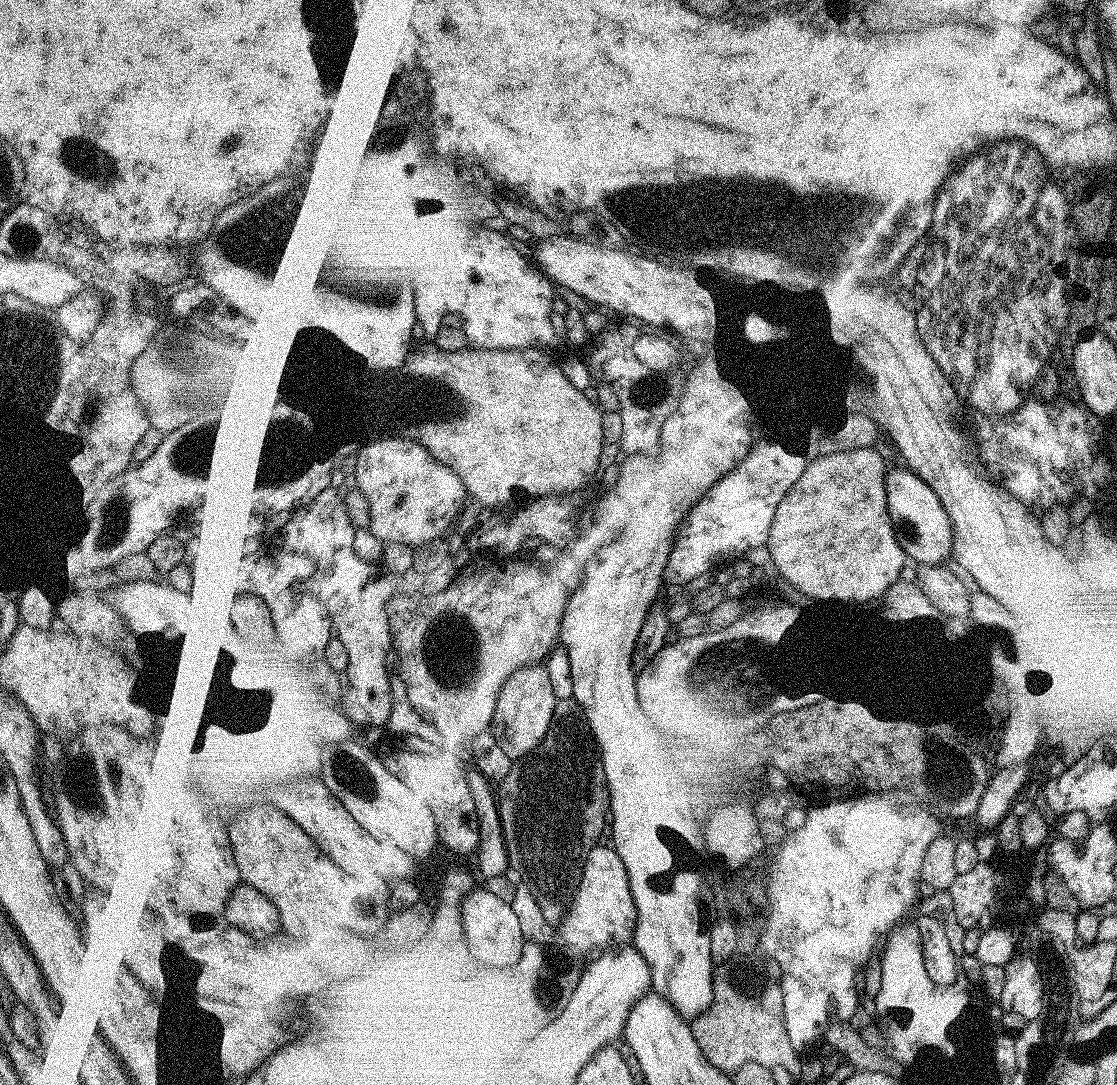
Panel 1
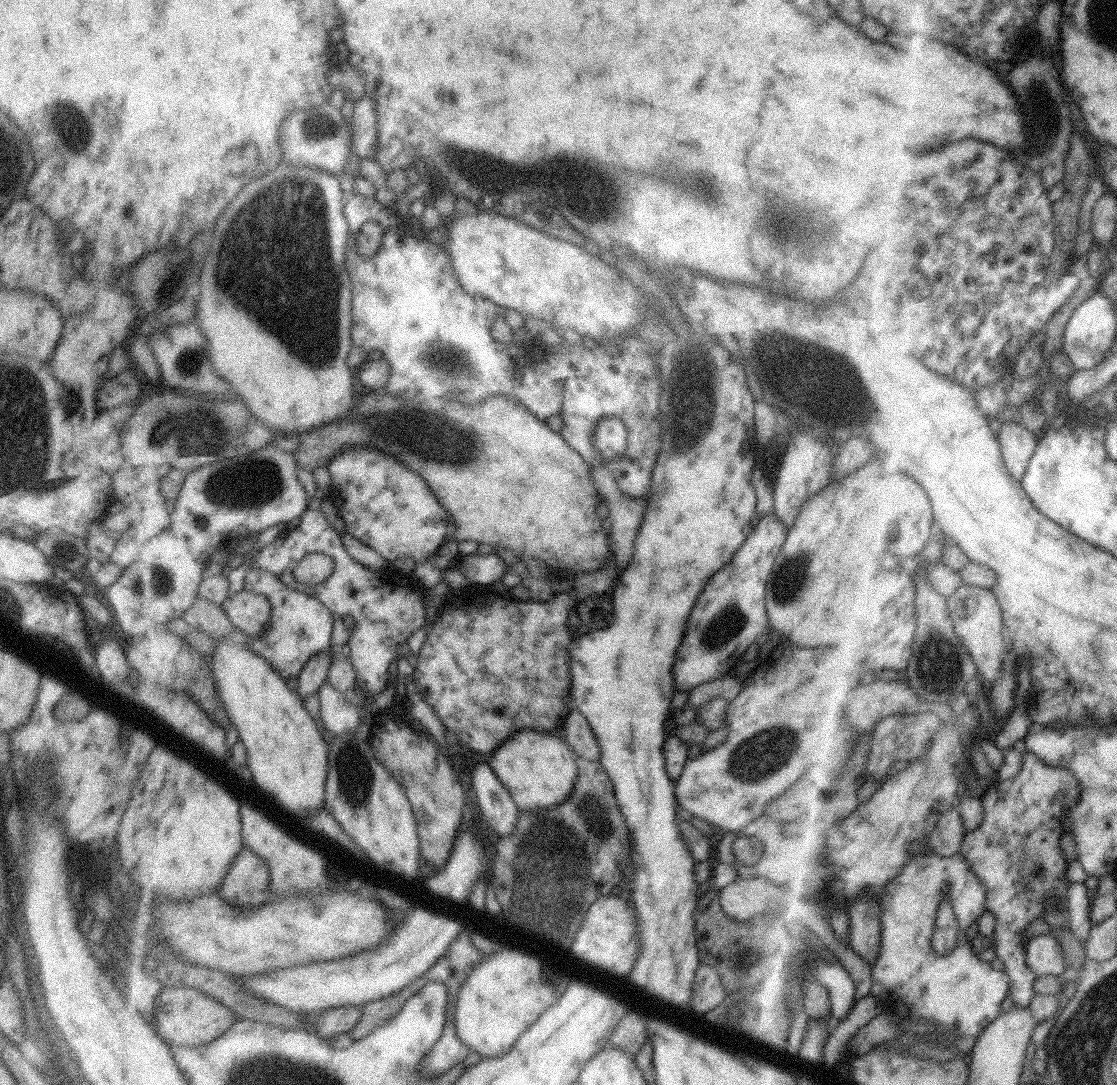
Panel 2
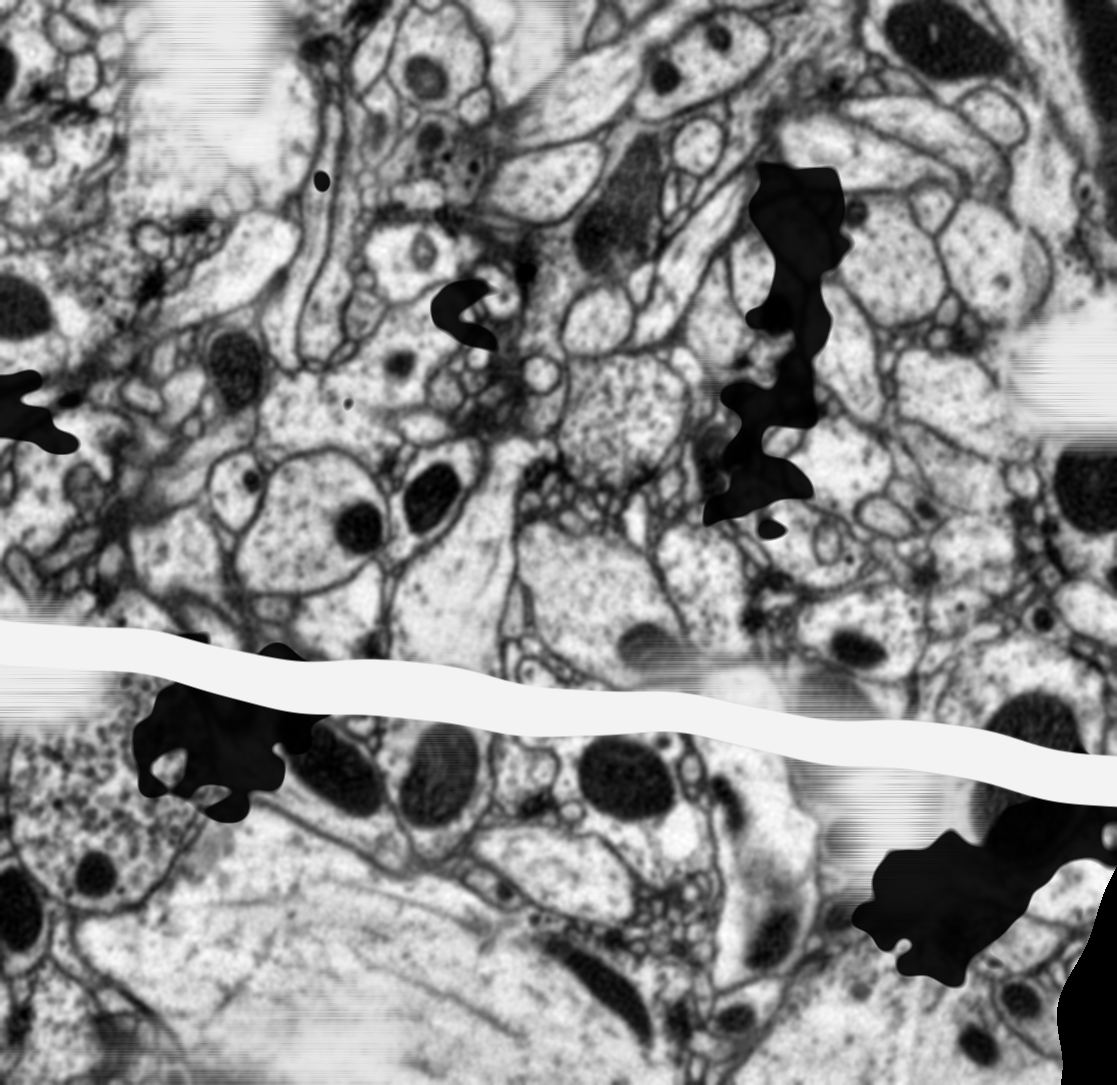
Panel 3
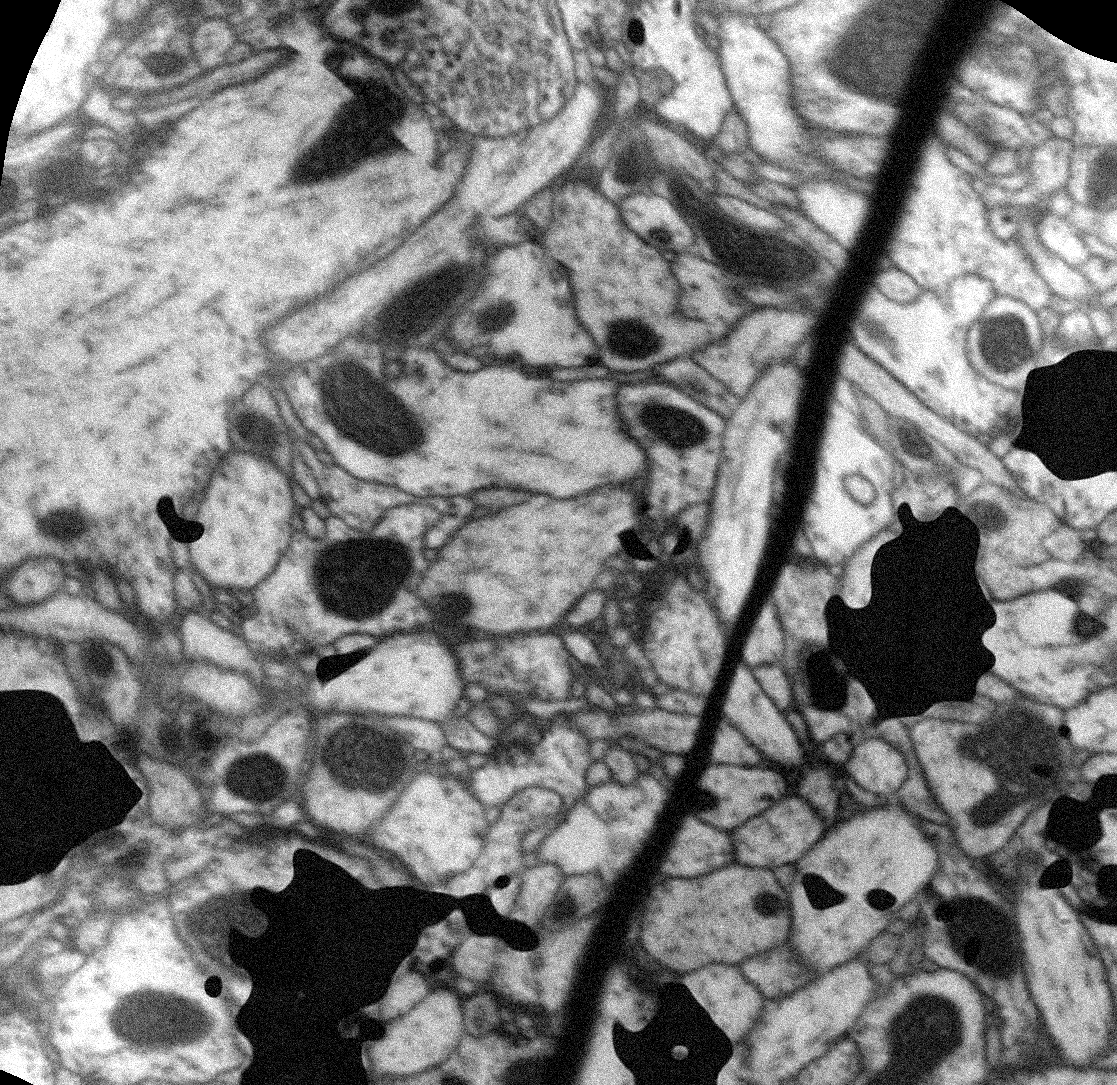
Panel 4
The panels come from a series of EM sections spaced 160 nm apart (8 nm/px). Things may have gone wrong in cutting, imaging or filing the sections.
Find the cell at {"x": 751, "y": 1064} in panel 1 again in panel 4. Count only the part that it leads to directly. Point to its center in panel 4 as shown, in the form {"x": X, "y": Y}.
{"x": 1066, "y": 544}

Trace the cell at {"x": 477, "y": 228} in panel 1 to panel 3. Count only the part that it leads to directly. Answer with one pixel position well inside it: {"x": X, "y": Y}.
{"x": 626, "y": 782}

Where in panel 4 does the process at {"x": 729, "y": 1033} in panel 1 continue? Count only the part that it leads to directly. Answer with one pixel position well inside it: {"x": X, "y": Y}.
{"x": 997, "y": 529}

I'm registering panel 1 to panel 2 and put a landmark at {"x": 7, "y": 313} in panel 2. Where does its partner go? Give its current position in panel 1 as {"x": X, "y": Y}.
{"x": 35, "y": 275}

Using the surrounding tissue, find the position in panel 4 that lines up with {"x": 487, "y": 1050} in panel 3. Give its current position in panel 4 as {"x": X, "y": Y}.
{"x": 94, "y": 348}

